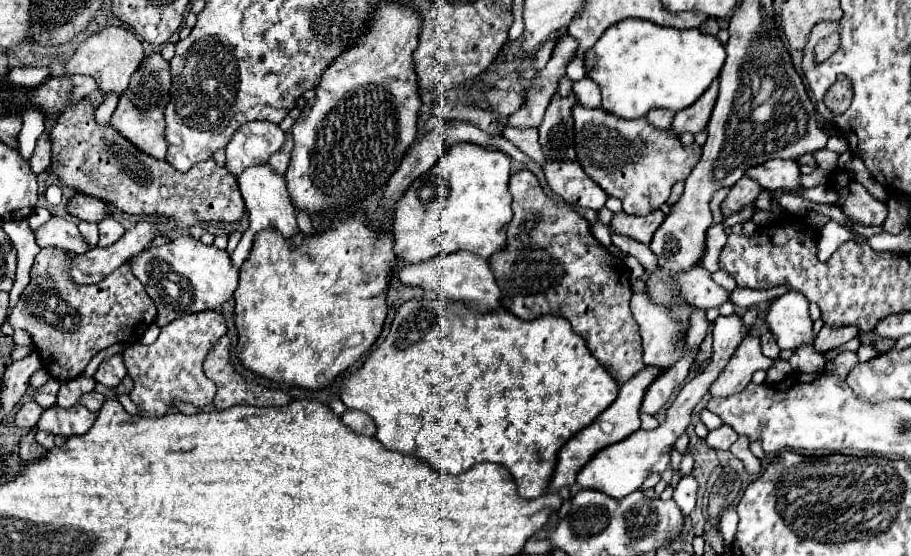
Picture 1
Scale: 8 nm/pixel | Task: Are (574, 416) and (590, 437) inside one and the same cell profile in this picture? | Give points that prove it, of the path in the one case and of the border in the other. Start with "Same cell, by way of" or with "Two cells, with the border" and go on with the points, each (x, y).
Two cells, with the border (548, 491), (562, 447), (568, 441), (571, 441), (574, 435), (577, 435), (588, 425), (591, 425), (616, 401), (619, 395), (619, 385)

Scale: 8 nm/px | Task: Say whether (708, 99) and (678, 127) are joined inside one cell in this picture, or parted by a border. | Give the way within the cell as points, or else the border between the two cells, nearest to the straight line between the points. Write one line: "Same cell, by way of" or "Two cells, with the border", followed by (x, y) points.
Same cell, by way of (688, 126)

